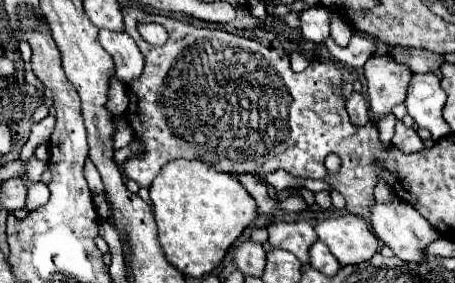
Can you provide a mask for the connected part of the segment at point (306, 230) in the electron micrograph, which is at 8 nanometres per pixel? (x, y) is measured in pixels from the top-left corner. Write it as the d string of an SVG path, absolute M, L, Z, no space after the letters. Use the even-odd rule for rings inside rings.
M292 221L292 223L272 223L268 225L268 235L270 235L270 245L278 249L286 249L294 253L300 263L308 263L310 255L308 249L318 241L318 235L314 227L308 221Z

